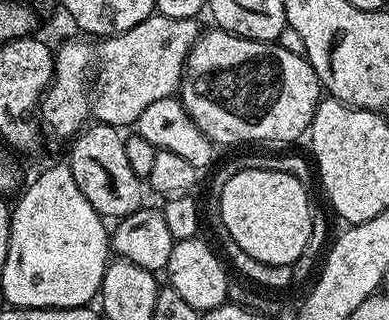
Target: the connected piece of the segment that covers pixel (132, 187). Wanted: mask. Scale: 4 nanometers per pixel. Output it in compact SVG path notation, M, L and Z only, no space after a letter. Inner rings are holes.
M88 124L71 139L72 155L66 158L66 165L72 169L74 180L78 180L78 188L82 188L82 196L90 200L92 207L105 220L125 218L142 205L142 180L134 168L130 168L130 160L126 160L124 140L125 135L117 127Z

